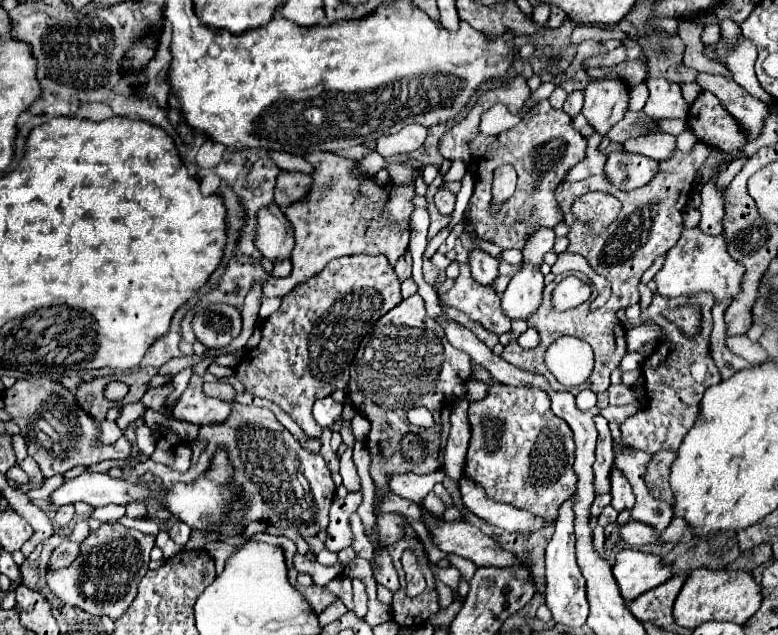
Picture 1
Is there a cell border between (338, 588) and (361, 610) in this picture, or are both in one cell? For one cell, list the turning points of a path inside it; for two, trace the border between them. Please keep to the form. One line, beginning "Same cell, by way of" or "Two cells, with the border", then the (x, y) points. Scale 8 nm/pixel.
Two cells, with the border (353, 579), (353, 593), (355, 604), (354, 611)

